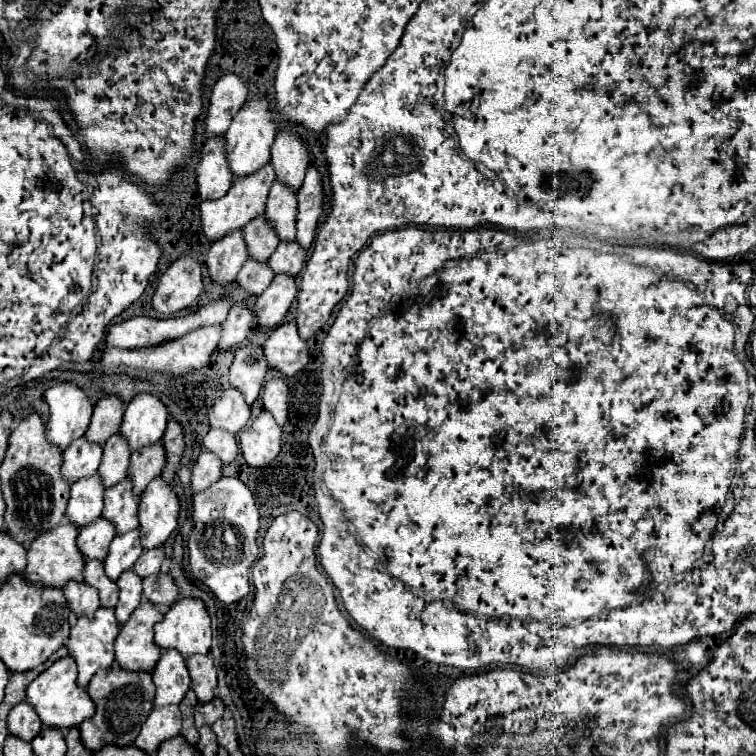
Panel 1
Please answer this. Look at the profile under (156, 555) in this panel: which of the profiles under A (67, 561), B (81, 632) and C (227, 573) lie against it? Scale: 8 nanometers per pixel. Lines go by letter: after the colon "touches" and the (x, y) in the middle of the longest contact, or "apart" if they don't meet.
A: apart
B: apart
C: apart

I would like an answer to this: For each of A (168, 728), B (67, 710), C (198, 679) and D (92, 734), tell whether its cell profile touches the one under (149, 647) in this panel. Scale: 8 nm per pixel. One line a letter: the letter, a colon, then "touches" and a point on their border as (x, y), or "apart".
A: apart
B: apart
C: apart
D: touches (131, 669)

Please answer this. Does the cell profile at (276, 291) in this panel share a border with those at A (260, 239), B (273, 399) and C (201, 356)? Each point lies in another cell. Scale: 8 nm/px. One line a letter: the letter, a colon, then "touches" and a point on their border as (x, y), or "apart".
A: apart
B: apart
C: apart

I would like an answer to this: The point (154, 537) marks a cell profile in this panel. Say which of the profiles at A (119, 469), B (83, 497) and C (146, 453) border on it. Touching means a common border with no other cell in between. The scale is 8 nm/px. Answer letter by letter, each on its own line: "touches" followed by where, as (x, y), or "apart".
A: apart
B: apart
C: touches (149, 483)

